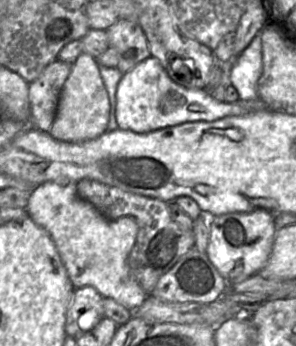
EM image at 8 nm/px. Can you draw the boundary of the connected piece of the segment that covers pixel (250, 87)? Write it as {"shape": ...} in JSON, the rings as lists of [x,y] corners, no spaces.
{"shape":[[[259,33],[235,59],[228,76],[228,84],[236,88],[240,100],[259,97],[258,80],[262,74],[262,67],[262,43]]]}

